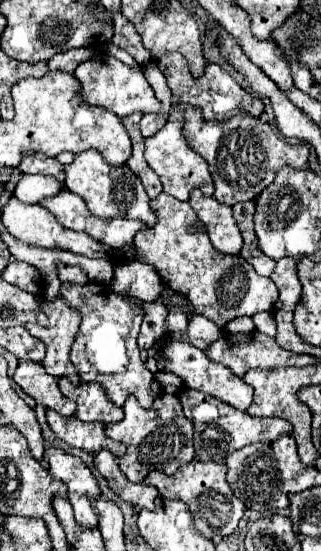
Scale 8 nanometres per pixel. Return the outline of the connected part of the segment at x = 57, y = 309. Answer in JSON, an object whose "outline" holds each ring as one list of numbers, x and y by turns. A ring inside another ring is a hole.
{"outline":[[43,290,37,294,37,298,41,302,43,312,49,318,49,328,33,326,33,330,29,330,29,334,39,338,47,348,43,368,55,378,65,376,71,384,81,384,79,374,69,360,71,344,75,342,75,334,77,334,79,324,81,324,79,312,69,308,67,302,63,302,61,298,53,300,53,302,45,300]]}

